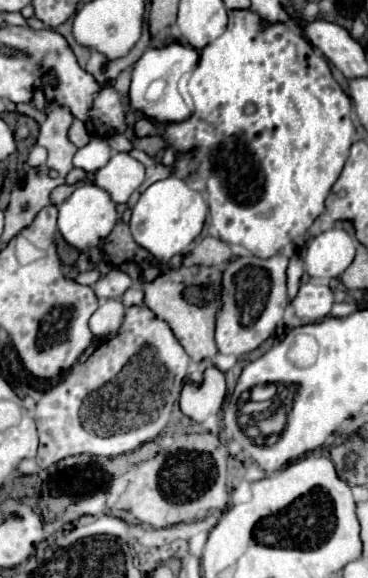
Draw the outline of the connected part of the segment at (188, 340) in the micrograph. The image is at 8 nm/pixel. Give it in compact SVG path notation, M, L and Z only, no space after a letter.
M193 265L190 267L181 266L180 268L171 268L161 271L153 281L143 281L143 293L145 293L145 305L163 321L169 323L171 331L175 333L175 337L179 339L179 343L183 345L183 349L189 353L189 357L193 361L203 361L203 359L213 359L217 355L217 347L215 347L215 317L221 308L219 300L219 309L217 305L209 303L205 307L197 307L197 305L189 305L183 297L181 291L187 287L187 283L207 283L207 277L215 283L221 282L223 270L219 267L205 267Z

